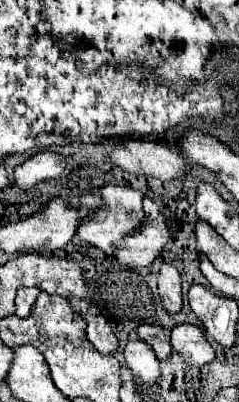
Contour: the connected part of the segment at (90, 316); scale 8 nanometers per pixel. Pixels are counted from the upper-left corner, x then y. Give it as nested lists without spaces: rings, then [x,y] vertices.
[[[69,296],[71,308],[81,314],[87,322],[87,338],[91,338],[91,344],[101,354],[113,354],[117,350],[117,336],[111,332],[105,316],[101,316],[99,308],[87,300],[79,300],[75,296]]]

